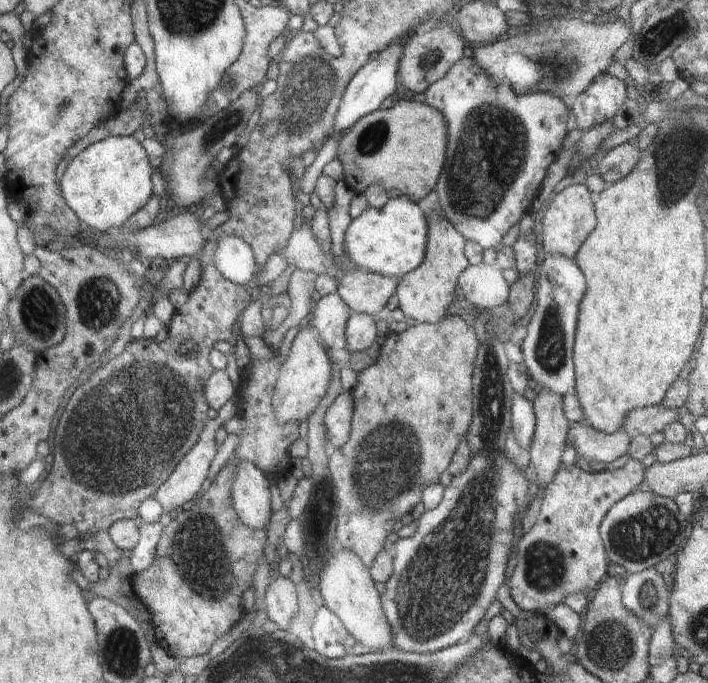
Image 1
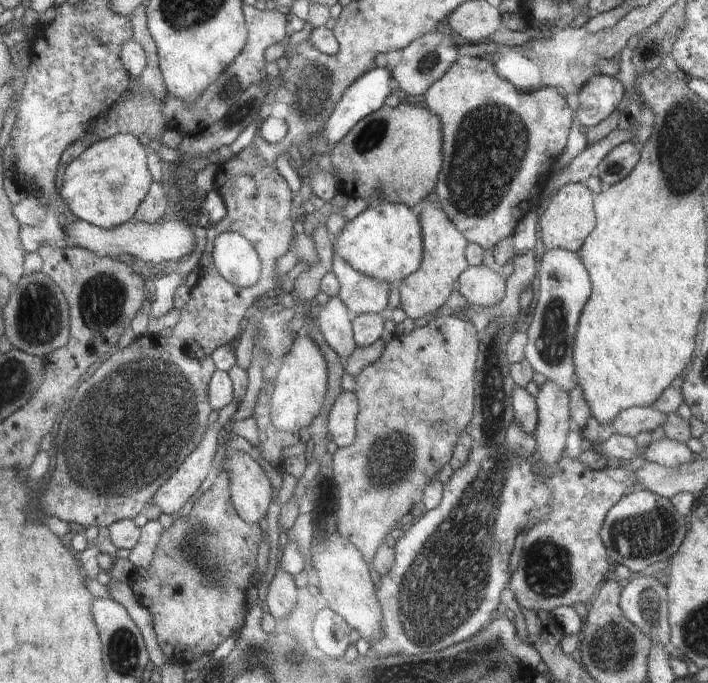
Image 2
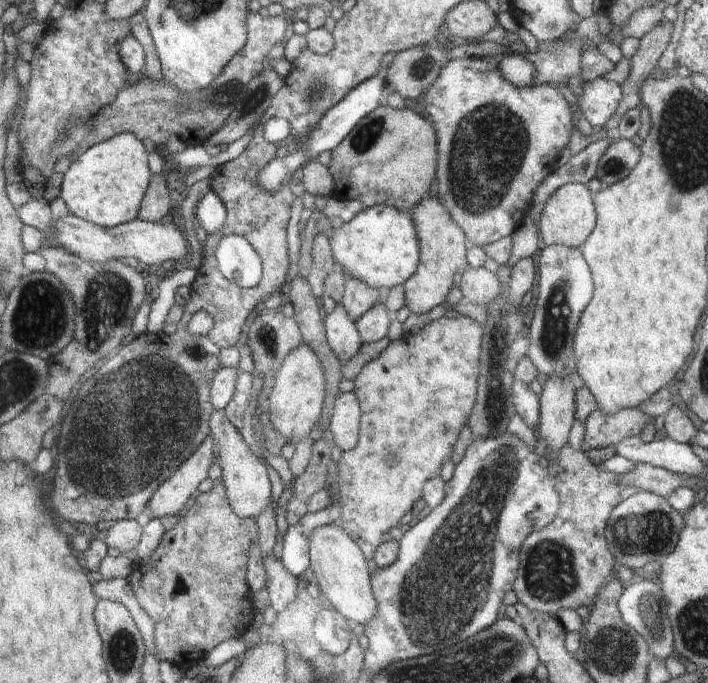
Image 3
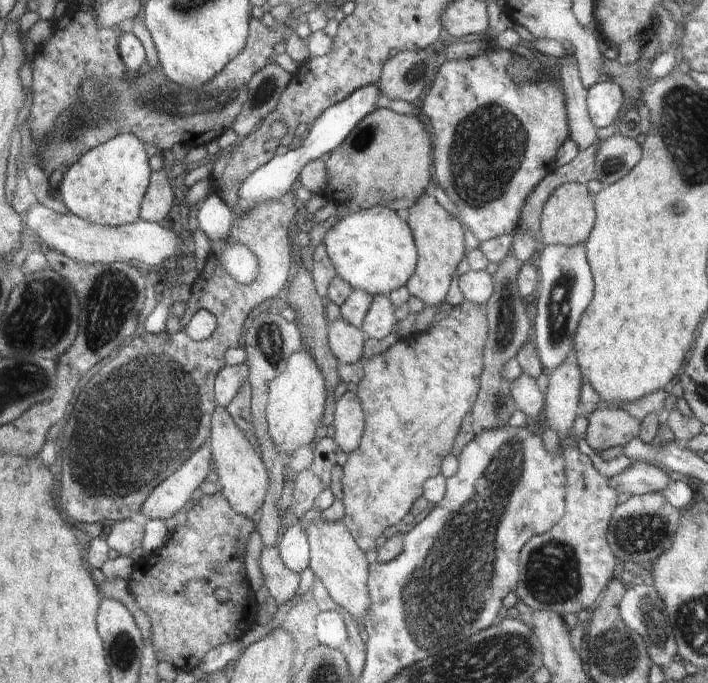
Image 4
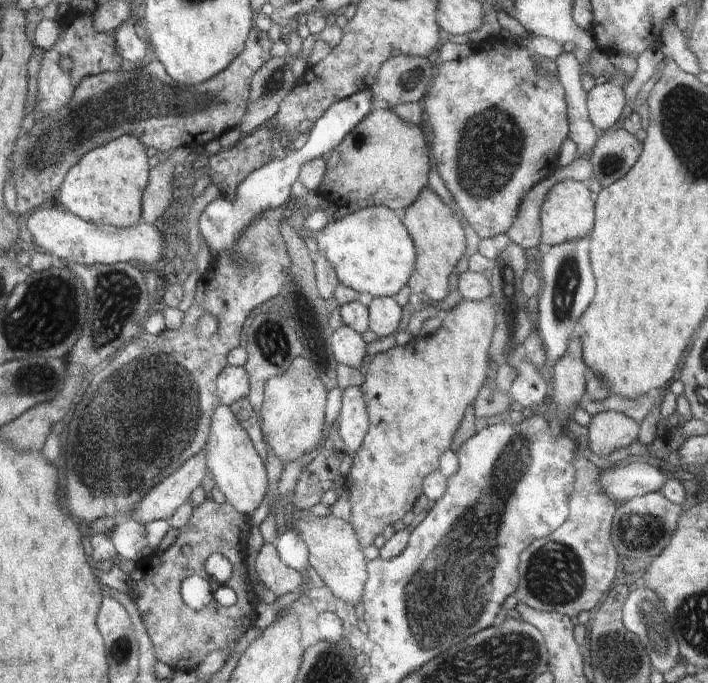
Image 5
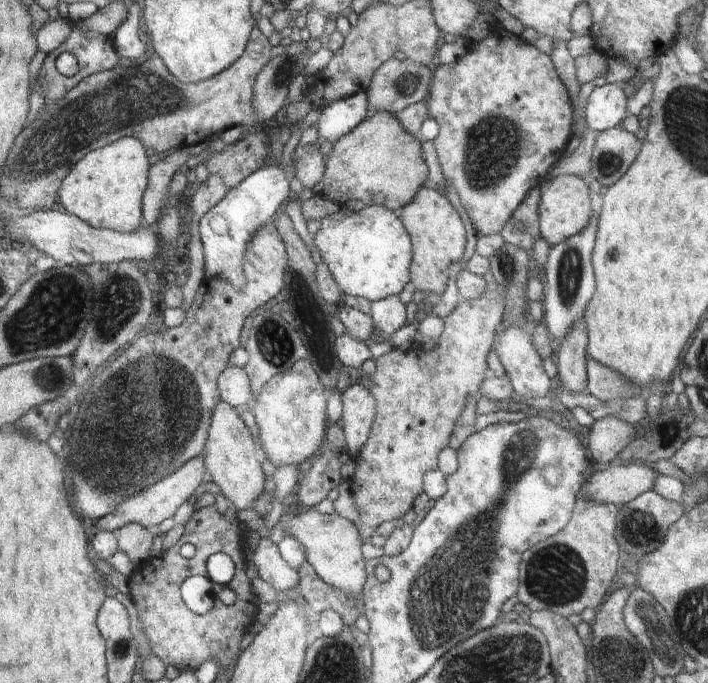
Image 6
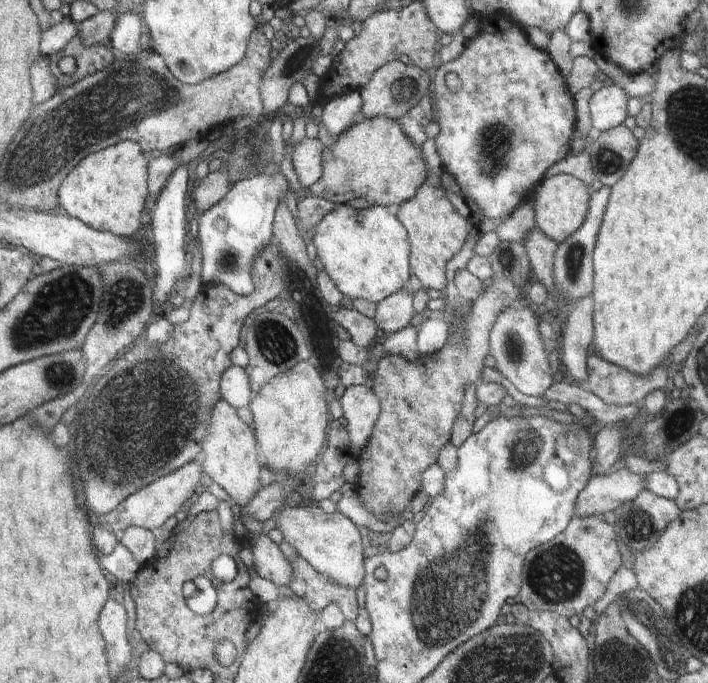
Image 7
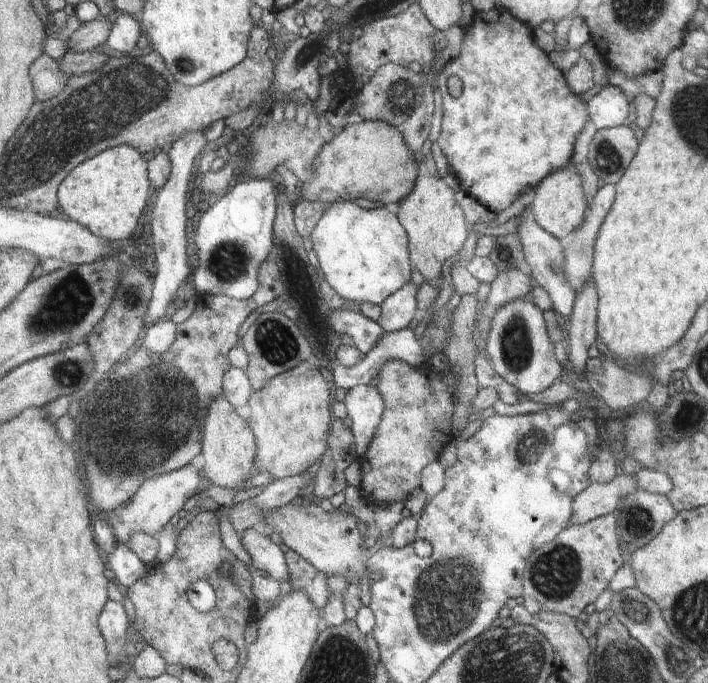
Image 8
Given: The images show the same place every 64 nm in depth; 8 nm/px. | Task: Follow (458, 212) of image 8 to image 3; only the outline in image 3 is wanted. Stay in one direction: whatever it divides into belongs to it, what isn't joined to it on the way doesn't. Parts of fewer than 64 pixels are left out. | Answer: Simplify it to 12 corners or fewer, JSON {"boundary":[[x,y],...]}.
{"boundary":[[435,195],[412,210],[421,262],[411,312],[442,304],[466,264],[466,237]]}

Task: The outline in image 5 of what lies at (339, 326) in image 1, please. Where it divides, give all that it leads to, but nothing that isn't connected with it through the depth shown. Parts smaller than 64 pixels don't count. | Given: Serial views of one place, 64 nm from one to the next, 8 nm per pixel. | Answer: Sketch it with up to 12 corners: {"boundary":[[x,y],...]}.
{"boundary":[[343,324],[331,345],[338,362],[364,371],[367,344]]}

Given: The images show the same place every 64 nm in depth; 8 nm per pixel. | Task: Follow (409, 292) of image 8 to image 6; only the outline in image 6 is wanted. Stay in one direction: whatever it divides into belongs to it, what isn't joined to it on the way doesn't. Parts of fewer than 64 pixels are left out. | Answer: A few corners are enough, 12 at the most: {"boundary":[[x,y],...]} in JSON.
{"boundary":[[398,295],[370,302],[375,331],[388,339],[406,322]]}

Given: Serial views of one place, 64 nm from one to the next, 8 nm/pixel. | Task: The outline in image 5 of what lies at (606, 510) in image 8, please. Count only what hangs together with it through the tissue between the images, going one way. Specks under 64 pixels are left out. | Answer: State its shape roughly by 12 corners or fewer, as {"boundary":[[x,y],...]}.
{"boundary":[[645,459],[601,471],[601,491],[619,502],[660,491],[668,474]]}

